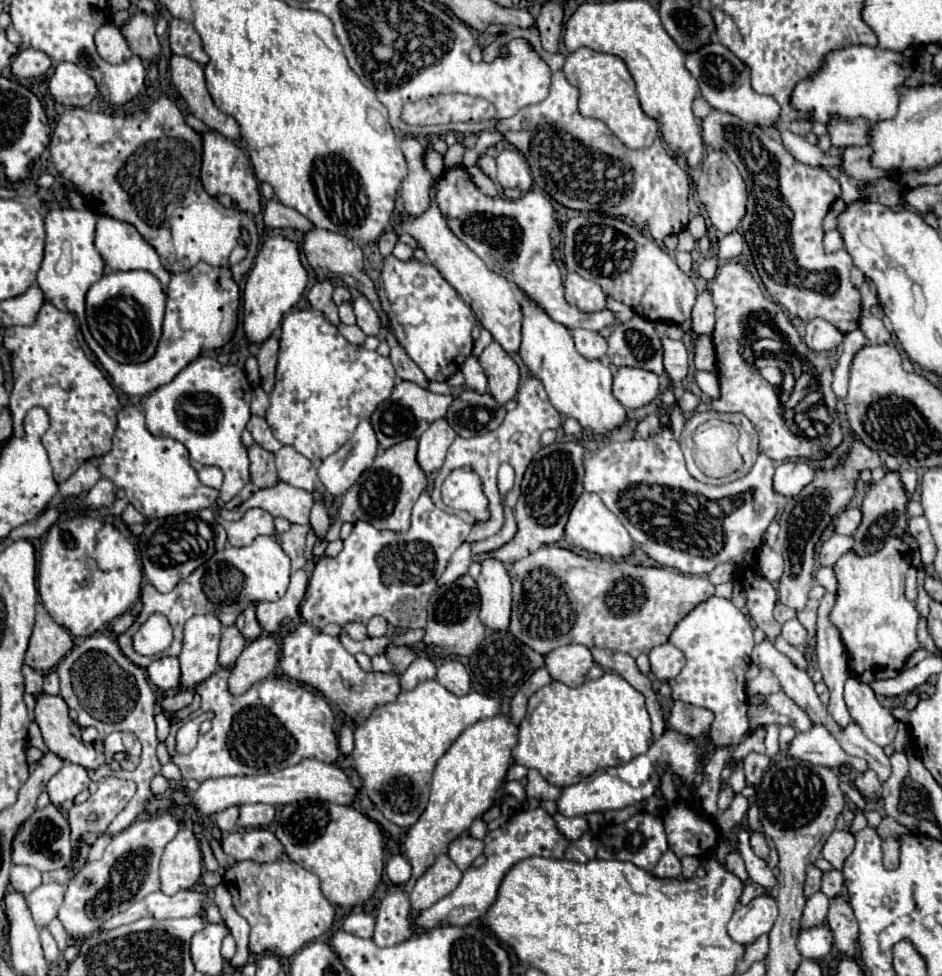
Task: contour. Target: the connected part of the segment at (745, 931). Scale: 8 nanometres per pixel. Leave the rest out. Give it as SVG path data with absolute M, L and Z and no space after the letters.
M761 894L753 898L745 906L737 906L733 918L727 924L729 936L739 944L751 944L759 934L771 930L777 918L777 900L769 894Z

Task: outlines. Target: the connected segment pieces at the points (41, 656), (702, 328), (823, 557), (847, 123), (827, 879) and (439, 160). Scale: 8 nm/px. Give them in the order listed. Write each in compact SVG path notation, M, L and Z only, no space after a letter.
M37 604L37 622L29 640L25 654L25 664L41 674L51 672L59 660L73 648L73 638L67 628L59 626L47 612L47 608Z
M703 292L697 296L697 302L695 302L693 312L691 312L691 320L693 320L693 326L691 326L693 342L703 334L713 332L713 328L715 328L715 306L713 306L709 292Z
M841 534L831 536L831 538L823 544L823 548L821 548L821 552L819 552L819 562L821 562L821 566L833 568L835 562L837 562L843 554L847 554L847 552L853 550L853 544L855 544L853 536L841 536Z
M831 118L827 122L827 134L831 138L831 144L837 148L865 146L869 142L867 130L869 130L869 122L865 118L853 118L853 120Z
M829 870L823 874L823 884L821 884L821 892L829 898L833 896L839 896L841 890L843 890L843 884L845 884L845 878L843 878L843 872L841 870Z
M429 152L427 156L425 156L425 166L427 166L427 170L433 174L433 176L441 176L443 174L443 156L441 154L437 154L437 152Z

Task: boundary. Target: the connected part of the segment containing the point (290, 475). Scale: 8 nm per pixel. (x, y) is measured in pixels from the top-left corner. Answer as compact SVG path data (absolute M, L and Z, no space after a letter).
M283 446L279 452L275 452L275 460L277 460L279 480L295 488L313 492L317 484L317 468L309 458L299 454L293 446Z

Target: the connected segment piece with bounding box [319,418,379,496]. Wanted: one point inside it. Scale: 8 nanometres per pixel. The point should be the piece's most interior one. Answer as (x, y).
(338, 472)

